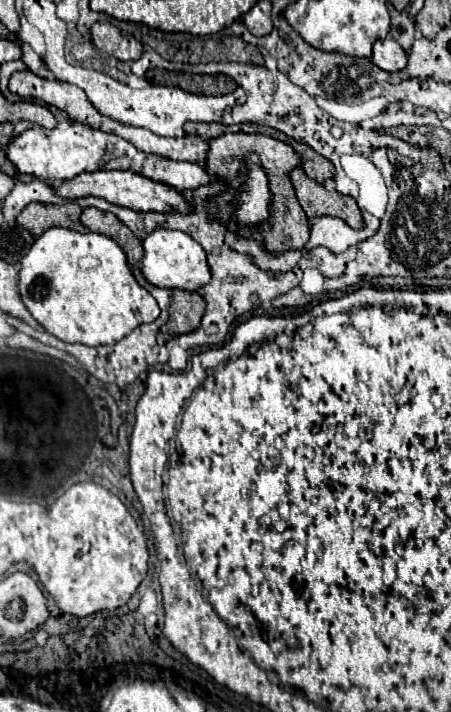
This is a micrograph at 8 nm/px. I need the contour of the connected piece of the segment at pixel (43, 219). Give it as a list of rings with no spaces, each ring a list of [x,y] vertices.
[[[76,202],[48,204],[48,206],[30,204],[18,214],[16,222],[20,226],[24,226],[34,238],[42,236],[48,228],[54,228],[54,226],[84,232],[86,228],[80,224],[80,212],[82,212],[82,208]]]

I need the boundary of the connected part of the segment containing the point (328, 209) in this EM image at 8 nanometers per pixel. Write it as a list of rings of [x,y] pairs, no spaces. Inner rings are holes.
[[[302,168],[290,172],[292,186],[296,190],[298,202],[304,208],[308,218],[318,216],[336,216],[342,218],[350,228],[362,228],[362,216],[354,198],[344,196],[336,190],[326,190],[322,184],[310,180]]]

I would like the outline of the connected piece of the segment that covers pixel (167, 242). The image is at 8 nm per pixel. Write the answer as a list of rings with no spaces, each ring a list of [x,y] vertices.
[[[156,228],[144,240],[144,258],[142,258],[142,274],[144,278],[158,288],[182,288],[182,290],[198,290],[210,280],[210,270],[206,264],[206,254],[202,246],[192,240],[188,234],[180,230]]]

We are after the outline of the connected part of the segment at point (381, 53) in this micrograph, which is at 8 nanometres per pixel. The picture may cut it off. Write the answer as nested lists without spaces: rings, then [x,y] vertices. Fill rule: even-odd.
[[[392,38],[376,40],[374,42],[374,52],[372,52],[372,62],[386,72],[404,70],[406,68],[406,52]]]

